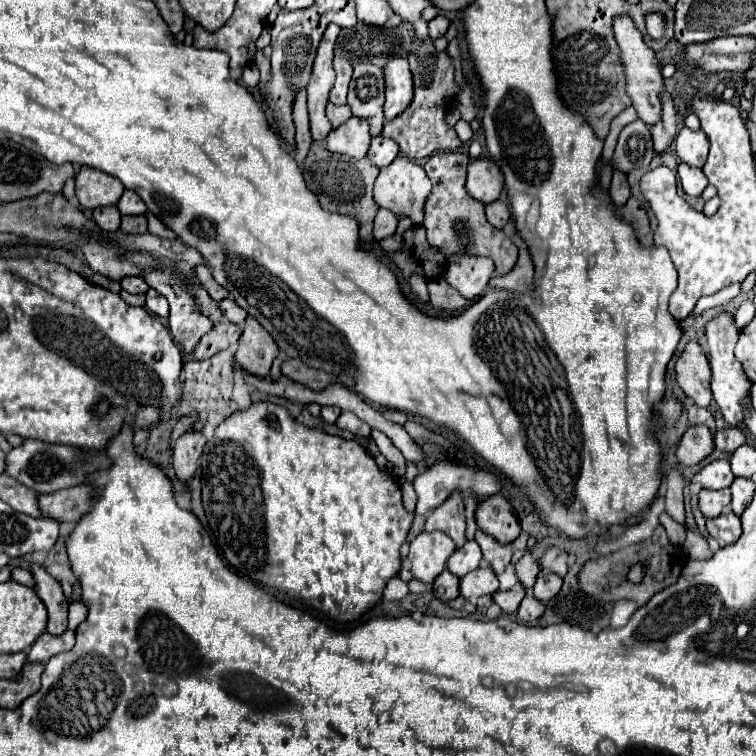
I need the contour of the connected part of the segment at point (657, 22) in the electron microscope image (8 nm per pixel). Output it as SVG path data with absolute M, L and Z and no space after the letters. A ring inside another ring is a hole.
M648 14L646 16L646 28L652 38L662 38L664 32L664 18L662 14Z

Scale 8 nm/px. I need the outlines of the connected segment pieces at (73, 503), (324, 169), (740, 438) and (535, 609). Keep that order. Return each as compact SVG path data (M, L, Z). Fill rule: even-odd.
M80 484L56 494L42 494L38 498L40 510L44 516L50 516L62 524L76 524L92 508L92 490L94 488L90 484Z
M312 142L310 152L304 160L302 172L304 172L304 180L306 180L308 190L318 196L318 202L324 210L356 218L358 236L362 240L372 240L372 222L374 222L374 216L378 212L378 204L372 198L372 186L374 186L374 180L378 176L376 164L372 164L368 158L354 160L350 156L330 154L324 144Z
M722 428L714 436L714 444L716 444L716 450L732 454L738 446L746 444L746 436L740 428Z
M526 596L526 598L522 600L520 608L518 608L518 620L520 620L520 622L536 620L536 618L540 618L540 616L544 614L544 610L546 610L546 606L544 606L540 600L536 600L534 596Z

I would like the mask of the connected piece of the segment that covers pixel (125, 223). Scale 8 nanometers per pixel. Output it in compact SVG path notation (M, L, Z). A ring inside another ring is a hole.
M124 216L120 230L126 234L144 234L146 232L146 216Z

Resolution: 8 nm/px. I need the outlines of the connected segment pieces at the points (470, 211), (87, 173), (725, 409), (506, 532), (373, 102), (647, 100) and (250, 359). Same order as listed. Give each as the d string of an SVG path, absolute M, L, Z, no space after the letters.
M440 152L426 160L424 170L432 182L432 194L426 202L424 210L424 228L428 244L438 248L446 258L448 256L488 256L496 264L496 274L508 274L516 260L518 260L518 248L514 242L498 228L494 228L484 214L484 204L474 200L466 192L466 168L470 160L468 154L462 152Z
M82 166L76 174L76 198L82 208L94 210L100 206L114 206L122 192L122 182L106 172Z
M722 312L716 318L712 318L706 324L706 338L708 338L708 346L710 346L714 402L720 408L720 412L722 412L724 420L728 422L728 426L738 426L744 420L744 406L742 406L742 402L746 400L752 382L748 380L748 376L742 370L742 364L734 356L734 346L738 342L738 328L736 328L732 316L728 316L728 314Z
M494 494L478 504L476 524L486 534L506 544L512 544L520 534L520 524L518 524L518 518L514 516L514 508L500 494Z
M356 64L350 80L348 106L358 118L370 122L370 134L378 136L384 126L384 76L382 68L374 64Z
M620 14L614 18L612 24L614 30L614 38L616 44L620 48L620 62L624 66L624 74L626 74L626 94L632 100L632 106L638 112L638 118L644 124L654 124L654 120L658 120L658 116L662 116L660 104L658 104L658 92L664 92L664 84L662 84L662 74L660 74L660 64L656 60L656 54L652 48L646 46L640 30L634 26L632 18L626 14Z
M248 316L246 328L240 336L240 344L236 350L236 364L252 376L266 378L272 360L276 356L278 356L278 344L258 324L258 320L254 320L254 316Z

